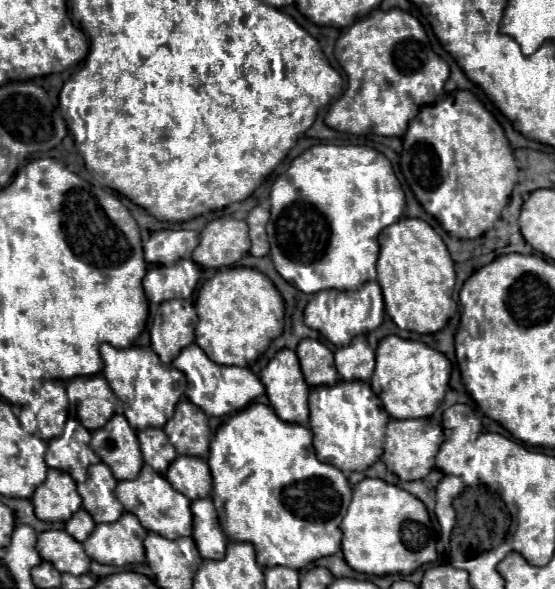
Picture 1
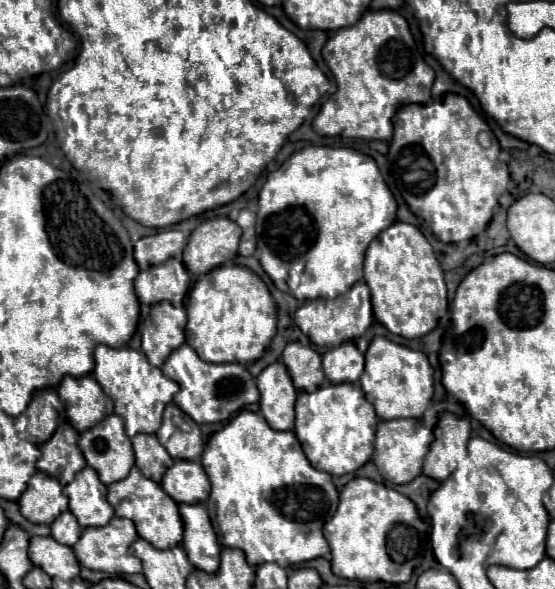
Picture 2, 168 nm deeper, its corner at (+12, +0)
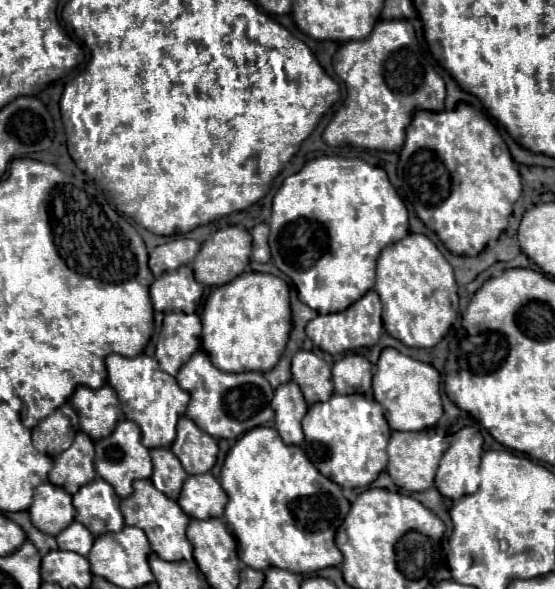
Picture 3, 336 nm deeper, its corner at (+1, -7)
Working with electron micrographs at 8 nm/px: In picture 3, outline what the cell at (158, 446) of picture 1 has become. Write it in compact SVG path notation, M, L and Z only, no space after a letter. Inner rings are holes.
M153 448L151 460L153 460L151 482L159 492L167 494L167 498L177 500L187 478L187 472L183 470L179 458L175 458L175 454L171 454L169 448Z

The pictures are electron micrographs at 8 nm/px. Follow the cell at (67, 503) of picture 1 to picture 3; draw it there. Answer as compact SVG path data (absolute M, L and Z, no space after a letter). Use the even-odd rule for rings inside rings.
M43 482L35 488L29 514L37 530L49 536L57 536L73 522L75 508L71 504L71 496L63 488L51 482Z

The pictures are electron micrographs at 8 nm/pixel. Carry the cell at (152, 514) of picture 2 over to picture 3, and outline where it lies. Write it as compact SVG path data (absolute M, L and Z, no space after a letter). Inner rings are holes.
M135 480L133 482L133 494L127 496L125 500L121 500L121 512L125 518L125 524L129 526L139 526L149 542L151 542L151 550L169 562L177 562L177 560L191 560L193 556L193 548L185 536L185 530L189 526L189 516L181 510L181 506L167 498L163 492L159 492L151 480Z

